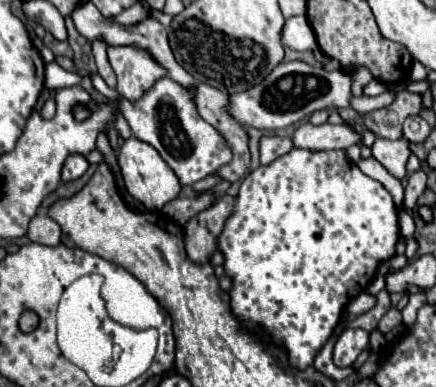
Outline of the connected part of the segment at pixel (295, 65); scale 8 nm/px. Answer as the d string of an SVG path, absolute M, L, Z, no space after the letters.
M303 60L281 62L255 88L231 96L231 116L245 126L279 130L295 124L317 110L347 108L353 98L351 74L347 70L325 70L321 64L307 64Z

